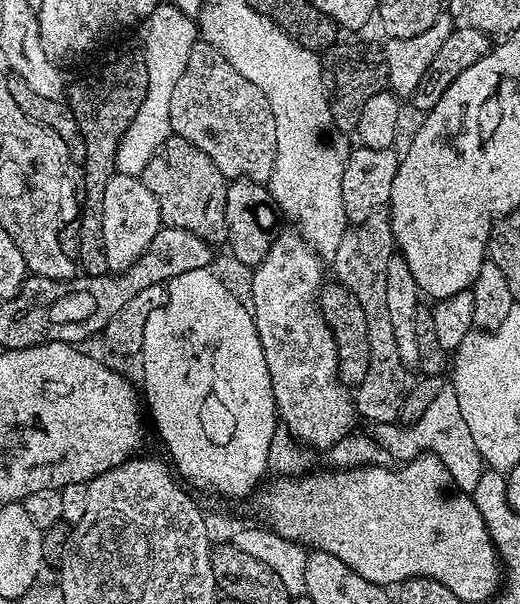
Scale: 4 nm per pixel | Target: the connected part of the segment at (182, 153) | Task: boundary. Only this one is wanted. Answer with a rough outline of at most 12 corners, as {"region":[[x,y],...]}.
{"region":[[169,136],[142,180],[165,226],[228,240],[228,181]]}

